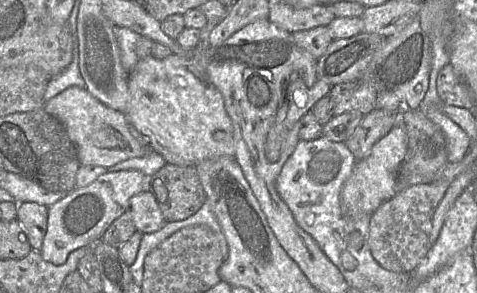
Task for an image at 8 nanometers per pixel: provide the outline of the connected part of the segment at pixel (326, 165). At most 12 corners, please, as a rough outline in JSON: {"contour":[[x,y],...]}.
{"contour":[[299,140],[276,180],[298,225],[343,276],[360,247],[342,187],[344,142]]}

